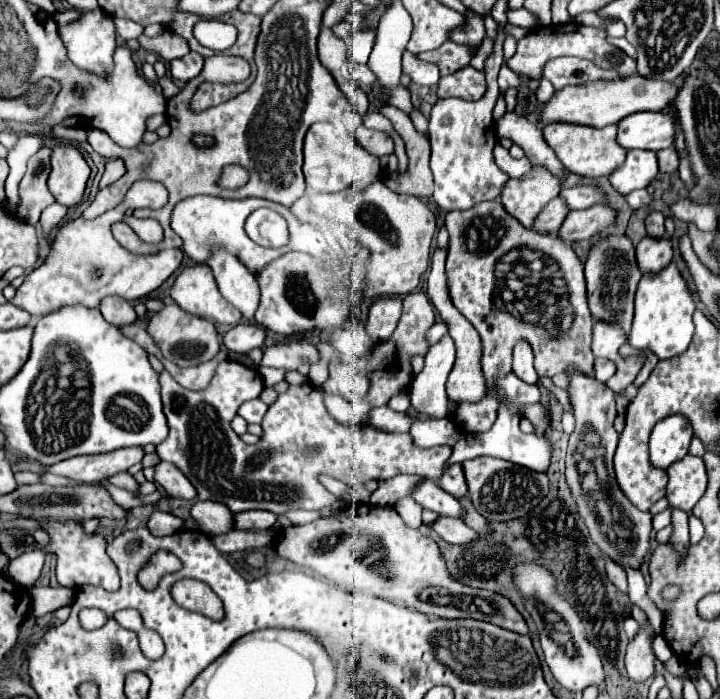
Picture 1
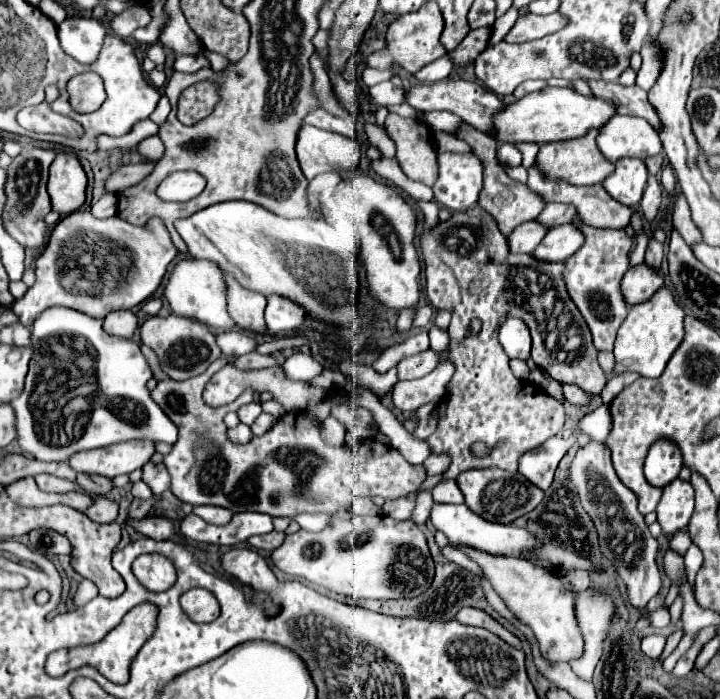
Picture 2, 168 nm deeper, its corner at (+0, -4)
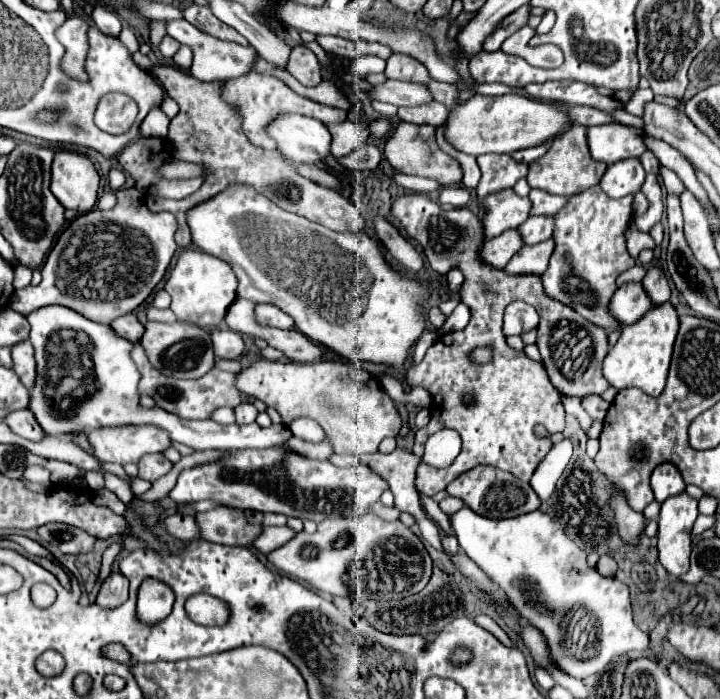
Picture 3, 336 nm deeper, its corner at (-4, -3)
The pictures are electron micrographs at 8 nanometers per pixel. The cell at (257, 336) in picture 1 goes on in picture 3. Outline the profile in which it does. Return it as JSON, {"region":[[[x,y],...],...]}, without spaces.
{"region":[[[215,329],[211,331],[211,339],[219,359],[237,359],[245,351],[243,337],[231,329]]]}

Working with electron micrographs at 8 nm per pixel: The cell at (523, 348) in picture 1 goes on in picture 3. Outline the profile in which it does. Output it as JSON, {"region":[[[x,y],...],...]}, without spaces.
{"region":[[[515,301],[511,305],[507,305],[505,309],[505,323],[503,323],[503,333],[505,337],[511,335],[523,335],[531,329],[535,329],[539,323],[539,315],[535,311],[535,307],[523,303],[523,301]]]}

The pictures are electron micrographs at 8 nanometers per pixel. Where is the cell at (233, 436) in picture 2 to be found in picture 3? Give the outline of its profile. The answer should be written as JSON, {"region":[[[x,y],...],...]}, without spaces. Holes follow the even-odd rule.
{"region":[[[61,305],[41,307],[35,313],[27,315],[27,321],[31,325],[29,341],[35,347],[35,361],[37,361],[37,377],[31,389],[29,409],[33,411],[45,435],[49,437],[75,435],[101,427],[155,425],[165,429],[171,441],[189,445],[195,451],[265,449],[265,447],[281,445],[289,437],[293,437],[287,425],[271,425],[265,429],[259,427],[257,423],[221,425],[215,423],[213,419],[187,421],[159,407],[151,407],[151,409],[141,407],[139,403],[141,373],[131,357],[133,343],[119,337],[109,325],[89,321],[77,311]],[[63,355],[69,355],[71,359],[63,359]]]}

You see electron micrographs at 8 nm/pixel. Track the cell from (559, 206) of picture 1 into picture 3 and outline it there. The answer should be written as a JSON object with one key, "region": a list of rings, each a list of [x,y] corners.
{"region":[[[509,229],[507,233],[501,233],[499,237],[493,237],[485,243],[483,247],[483,261],[491,263],[493,267],[503,269],[507,265],[507,261],[511,261],[511,257],[523,247],[523,239],[519,237],[517,229]]]}

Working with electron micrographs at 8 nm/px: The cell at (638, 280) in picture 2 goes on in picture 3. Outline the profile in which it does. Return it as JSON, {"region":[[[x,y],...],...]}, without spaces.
{"region":[[[629,281],[615,291],[609,307],[617,321],[631,325],[633,321],[639,321],[647,309],[651,309],[651,299],[643,293],[643,285],[639,281]]]}

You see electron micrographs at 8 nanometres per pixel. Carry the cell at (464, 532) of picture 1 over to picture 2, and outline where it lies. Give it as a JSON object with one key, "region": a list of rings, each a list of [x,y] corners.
{"region":[[[461,546],[485,572],[491,580],[493,588],[507,602],[511,612],[531,626],[535,632],[541,652],[547,660],[569,662],[583,652],[583,640],[579,628],[575,626],[575,596],[567,588],[563,588],[561,580],[555,574],[547,574],[543,568],[521,560],[521,558],[493,558],[491,554],[483,554],[481,550],[471,550]]]}

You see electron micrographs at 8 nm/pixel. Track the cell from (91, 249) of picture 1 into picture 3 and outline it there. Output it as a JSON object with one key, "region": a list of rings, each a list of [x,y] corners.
{"region":[[[135,187],[119,189],[117,205],[113,209],[109,211],[93,209],[85,215],[79,215],[67,225],[67,229],[59,235],[55,247],[51,249],[49,257],[41,267],[43,281],[37,287],[25,287],[15,291],[9,301],[9,307],[21,315],[27,315],[47,305],[63,305],[81,313],[91,321],[111,323],[115,317],[131,313],[135,307],[139,307],[153,293],[155,285],[163,279],[177,249],[175,229],[177,229],[175,217],[167,211],[151,213],[145,207],[143,193],[139,189]]]}

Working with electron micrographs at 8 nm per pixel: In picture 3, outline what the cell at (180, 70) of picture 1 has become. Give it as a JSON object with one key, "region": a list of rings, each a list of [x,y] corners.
{"region":[[[167,19],[165,21],[165,29],[167,35],[179,41],[181,44],[189,45],[193,49],[193,65],[189,69],[189,73],[201,81],[225,81],[231,77],[241,77],[245,73],[251,71],[251,65],[257,57],[255,49],[251,47],[243,47],[231,41],[221,41],[215,39],[207,33],[201,33],[199,29],[195,29],[189,21],[185,19]]]}

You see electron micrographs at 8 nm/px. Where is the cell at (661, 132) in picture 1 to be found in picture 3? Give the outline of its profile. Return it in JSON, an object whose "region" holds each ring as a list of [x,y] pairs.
{"region":[[[617,121],[589,127],[587,141],[591,157],[607,165],[629,157],[641,157],[647,151],[645,131],[641,127],[621,125]]]}

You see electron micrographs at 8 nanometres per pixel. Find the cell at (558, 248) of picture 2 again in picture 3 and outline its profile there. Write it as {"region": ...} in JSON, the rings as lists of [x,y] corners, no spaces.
{"region":[[[547,239],[539,245],[527,245],[523,247],[507,265],[507,273],[545,273],[547,271],[547,261],[555,249],[555,241]]]}

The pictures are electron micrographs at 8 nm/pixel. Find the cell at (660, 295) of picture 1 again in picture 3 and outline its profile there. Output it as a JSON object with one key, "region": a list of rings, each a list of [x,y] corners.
{"region":[[[669,301],[663,305],[653,305],[639,321],[627,325],[621,331],[617,345],[609,349],[603,361],[605,379],[619,391],[627,387],[637,387],[649,395],[659,395],[665,387],[677,331],[679,331],[679,315],[675,307]]]}

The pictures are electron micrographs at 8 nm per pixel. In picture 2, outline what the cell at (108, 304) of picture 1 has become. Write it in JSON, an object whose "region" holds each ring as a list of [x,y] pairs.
{"region":[[[117,310],[105,316],[103,328],[119,338],[131,338],[137,330],[137,316],[131,310]]]}

